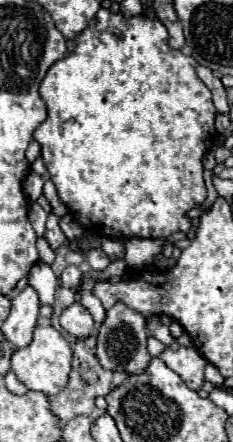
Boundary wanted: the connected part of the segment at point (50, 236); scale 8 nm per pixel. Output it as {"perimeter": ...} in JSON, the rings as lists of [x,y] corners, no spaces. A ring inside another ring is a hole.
{"perimeter":[[[54,214],[48,216],[48,222],[46,222],[46,236],[44,236],[44,238],[48,240],[48,244],[50,244],[52,250],[60,248],[60,246],[66,242],[66,236],[62,234],[62,230],[60,230],[60,226],[58,226],[58,216],[54,216]]]}

